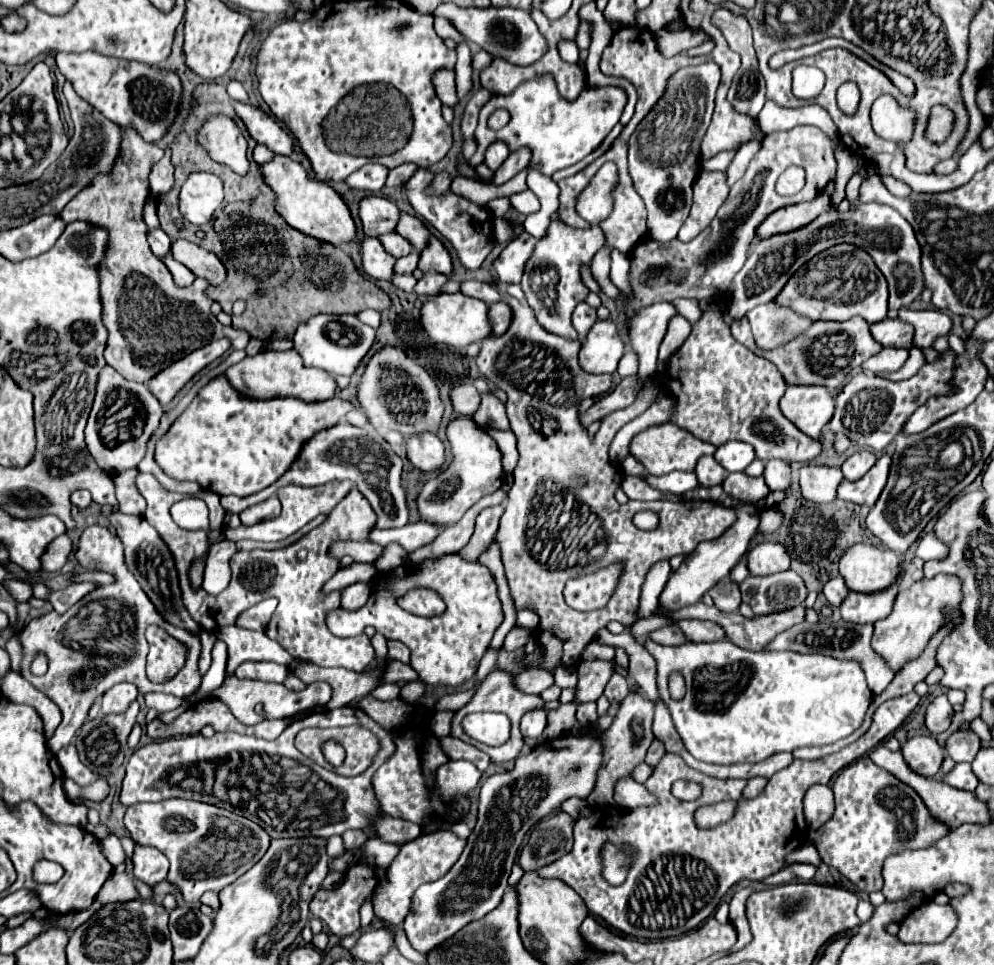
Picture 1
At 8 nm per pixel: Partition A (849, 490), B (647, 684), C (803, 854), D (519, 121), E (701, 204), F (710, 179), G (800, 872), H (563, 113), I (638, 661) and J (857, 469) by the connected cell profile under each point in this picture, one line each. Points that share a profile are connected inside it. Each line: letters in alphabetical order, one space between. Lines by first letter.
A
B I
C
D H
E F
G
J

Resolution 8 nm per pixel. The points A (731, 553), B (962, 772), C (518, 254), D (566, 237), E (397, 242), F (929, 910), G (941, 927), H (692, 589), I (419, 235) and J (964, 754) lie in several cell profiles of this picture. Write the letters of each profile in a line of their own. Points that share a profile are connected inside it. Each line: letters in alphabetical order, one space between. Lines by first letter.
A H
B
C
D
E
F G
I
J

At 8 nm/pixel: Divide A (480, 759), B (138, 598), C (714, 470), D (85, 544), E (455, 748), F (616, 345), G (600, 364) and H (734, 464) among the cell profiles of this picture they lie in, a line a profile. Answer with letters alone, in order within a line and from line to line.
A E
B D
C
F G
H

